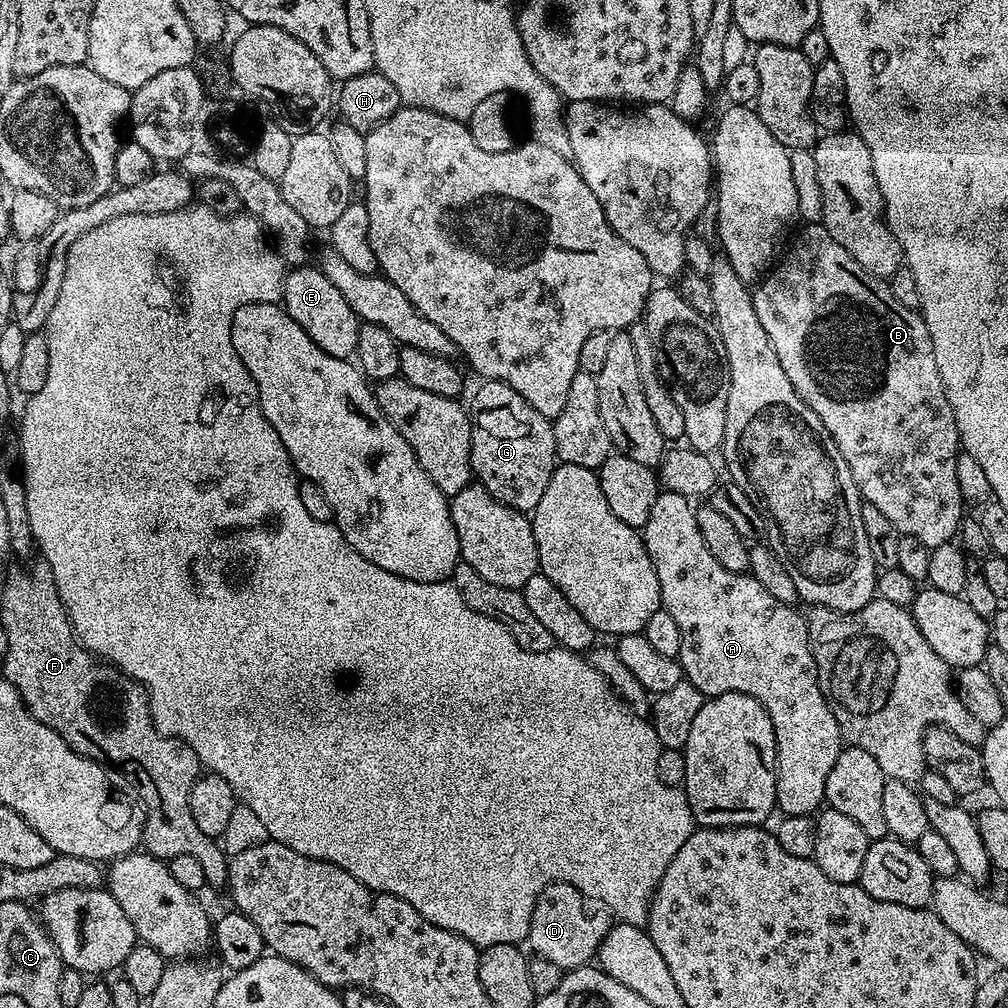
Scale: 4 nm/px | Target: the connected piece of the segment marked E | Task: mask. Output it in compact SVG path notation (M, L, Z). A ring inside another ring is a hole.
M293 267L282 281L282 307L288 311L290 318L310 334L310 338L326 354L343 360L355 357L358 346L358 330L362 323L360 317L350 310L350 302L342 298L342 293L330 283L330 278L320 272L319 267Z

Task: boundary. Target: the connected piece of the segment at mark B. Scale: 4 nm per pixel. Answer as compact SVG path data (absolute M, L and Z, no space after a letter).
M804 226L800 237L790 244L787 245L788 253L786 248L775 267L755 285L752 292L754 310L758 310L758 322L762 322L762 330L766 330L766 338L770 338L770 346L774 346L774 354L778 354L778 362L782 362L782 370L786 370L790 386L794 386L804 405L818 414L822 426L831 434L842 458L846 458L850 474L867 503L878 506L878 510L882 510L882 514L886 514L886 518L894 522L902 536L918 538L931 549L949 543L959 533L961 521L966 516L966 505L958 490L956 469L956 457L961 451L960 435L954 422L954 414L950 410L950 402L946 398L946 390L942 386L942 378L938 374L938 362L934 362L934 346L930 342L924 317L917 309L902 306L902 302L898 302L898 298L894 298L888 288L888 280L858 266L858 262L854 262L854 258L850 258L850 254L846 254L846 250L842 250L842 246L838 246L838 242L834 242L834 238L830 238L830 234L822 226Z

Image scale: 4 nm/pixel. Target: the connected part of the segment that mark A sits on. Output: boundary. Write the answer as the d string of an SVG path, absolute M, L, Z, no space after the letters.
M661 490L650 518L642 529L644 545L658 574L660 602L682 630L682 650L678 657L681 673L705 698L727 692L750 694L770 714L776 739L776 806L784 816L812 816L825 803L824 791L830 769L842 750L840 724L833 706L820 689L815 659L812 657L808 622L791 604L778 602L748 572L726 570L718 558L706 550L702 530L698 530L696 508L689 497Z

